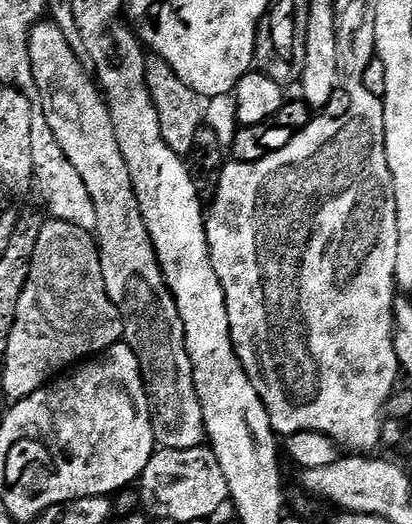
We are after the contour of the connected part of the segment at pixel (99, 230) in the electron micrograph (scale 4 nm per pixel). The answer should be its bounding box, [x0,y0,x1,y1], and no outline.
[28,21,206,449]

